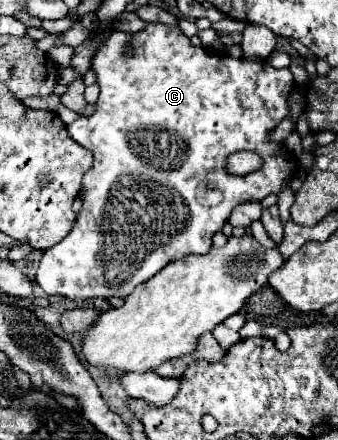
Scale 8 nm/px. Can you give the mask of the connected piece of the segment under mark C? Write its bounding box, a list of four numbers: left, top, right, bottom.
[35,22,298,300]

